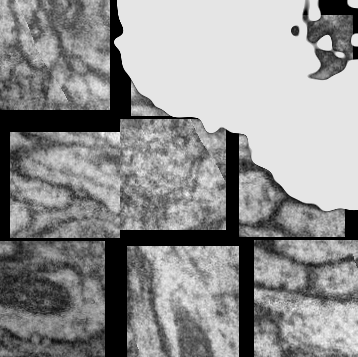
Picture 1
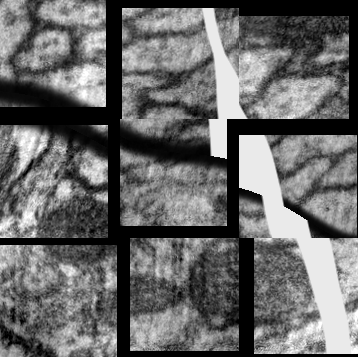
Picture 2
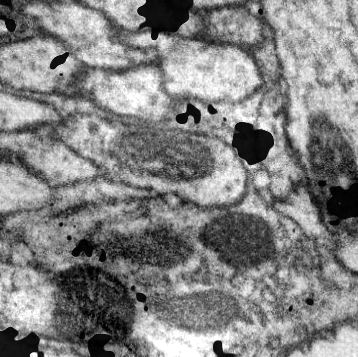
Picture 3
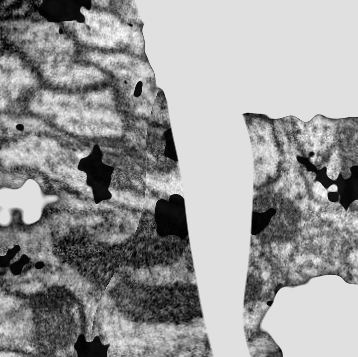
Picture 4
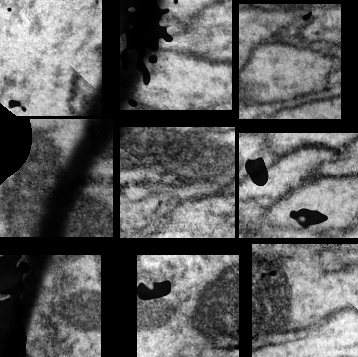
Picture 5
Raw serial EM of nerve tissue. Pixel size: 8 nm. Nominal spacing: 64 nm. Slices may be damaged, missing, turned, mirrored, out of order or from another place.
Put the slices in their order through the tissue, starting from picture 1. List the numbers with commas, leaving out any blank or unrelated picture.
1, 4, 3, 5, 2

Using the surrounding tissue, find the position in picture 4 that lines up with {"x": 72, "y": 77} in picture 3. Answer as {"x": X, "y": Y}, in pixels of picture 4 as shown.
{"x": 42, "y": 97}

